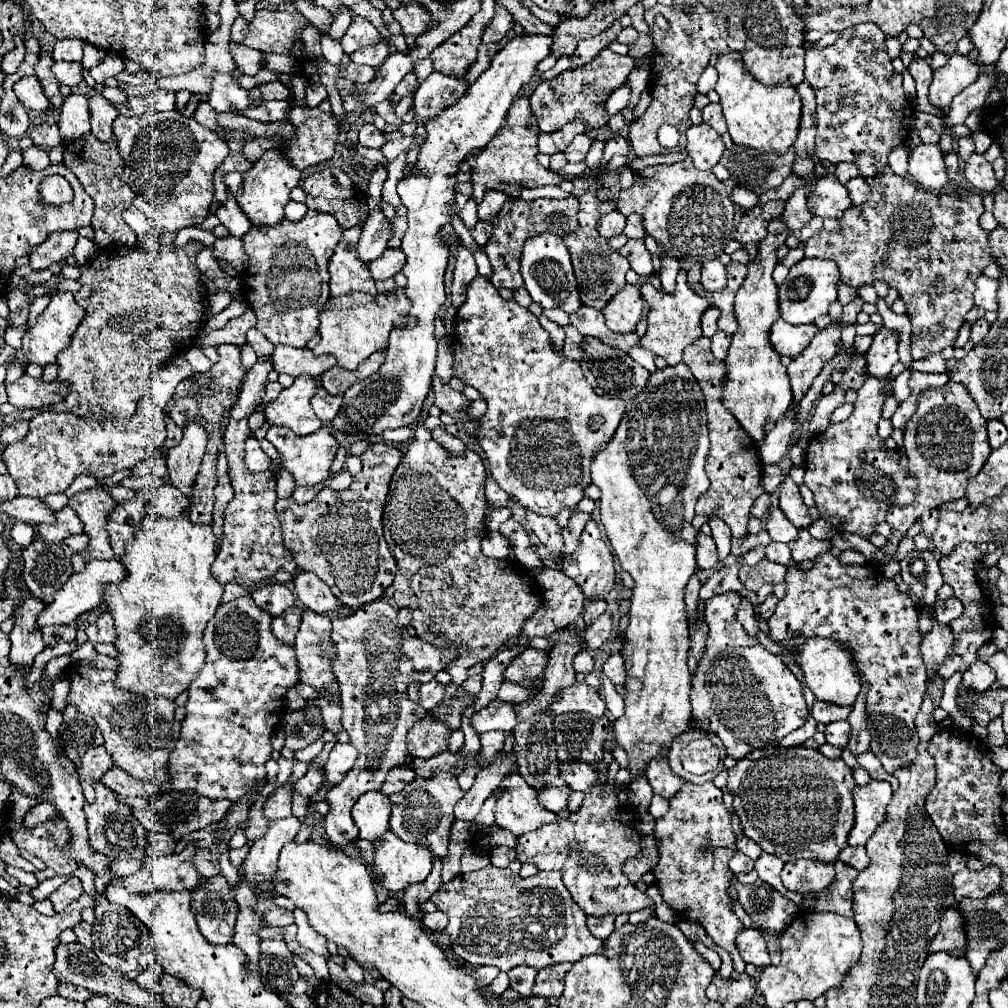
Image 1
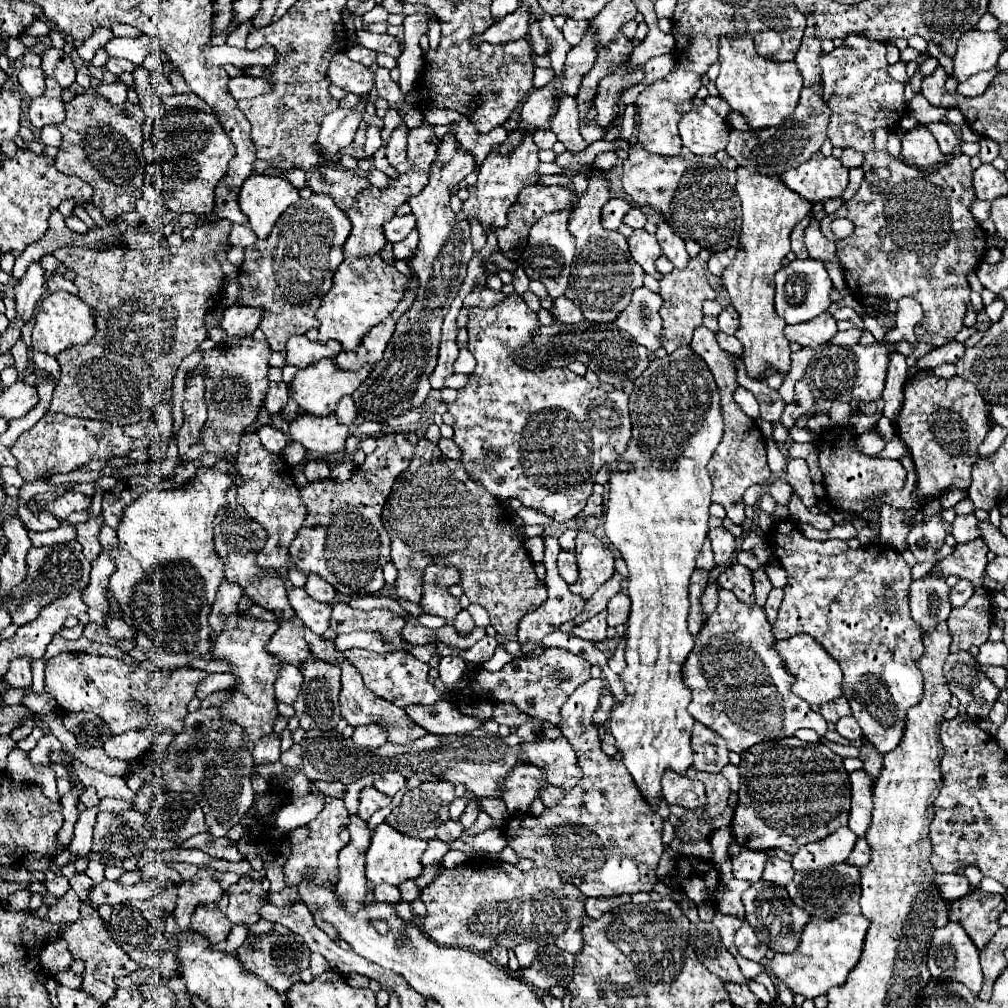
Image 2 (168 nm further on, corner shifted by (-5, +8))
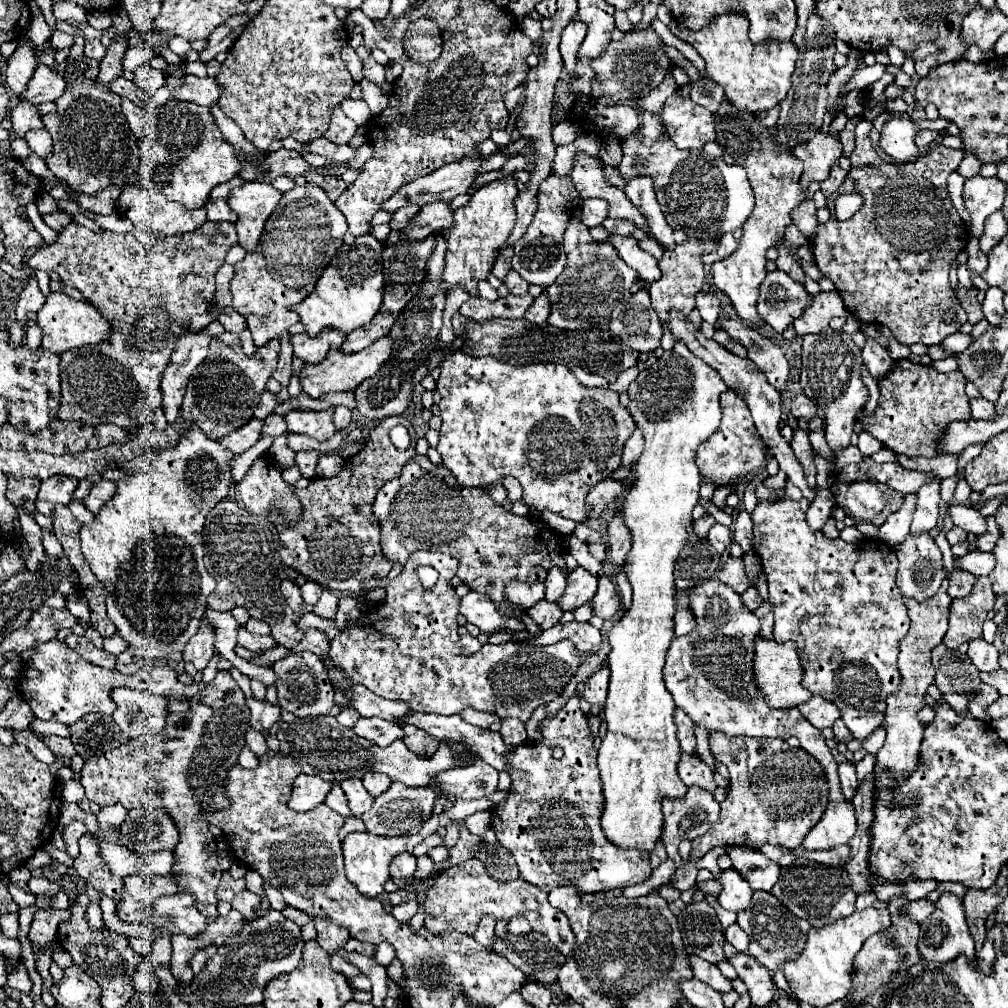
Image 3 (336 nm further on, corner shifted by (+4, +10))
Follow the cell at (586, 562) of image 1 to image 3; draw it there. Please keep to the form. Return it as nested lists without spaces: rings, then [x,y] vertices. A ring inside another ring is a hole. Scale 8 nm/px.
[[[576,568],[568,574],[568,586],[564,596],[558,600],[562,610],[576,610],[578,606],[590,602],[596,594],[598,580],[584,568]]]

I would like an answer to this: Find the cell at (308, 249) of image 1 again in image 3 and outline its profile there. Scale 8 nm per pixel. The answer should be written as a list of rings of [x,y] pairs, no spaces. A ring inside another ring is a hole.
[[[294,186],[282,194],[272,216],[266,220],[256,252],[246,254],[246,258],[234,266],[236,274],[230,282],[230,292],[234,294],[232,306],[246,318],[258,348],[274,336],[282,336],[300,320],[290,306],[302,302],[312,292],[322,270],[344,244],[346,228],[344,214],[320,186]]]

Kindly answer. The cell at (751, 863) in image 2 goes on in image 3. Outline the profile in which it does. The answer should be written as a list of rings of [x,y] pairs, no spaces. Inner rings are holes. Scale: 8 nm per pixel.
[[[732,868],[722,872],[718,878],[724,886],[724,892],[718,898],[720,906],[726,910],[732,910],[732,912],[748,910],[752,904],[752,894],[754,894],[752,888],[748,886],[748,882],[744,882],[744,878],[738,872],[734,872]]]

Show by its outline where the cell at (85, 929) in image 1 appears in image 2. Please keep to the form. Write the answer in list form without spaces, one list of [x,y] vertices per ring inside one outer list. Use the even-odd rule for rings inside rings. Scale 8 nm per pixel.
[[[81,904],[81,918],[73,922],[65,932],[63,938],[69,944],[69,950],[74,958],[81,958],[85,962],[85,972],[83,972],[83,984],[81,990],[91,994],[97,1002],[107,1002],[113,998],[115,992],[115,978],[121,978],[137,970],[139,966],[113,942],[111,934],[105,930],[105,922],[99,918],[97,910],[91,908],[89,904]]]

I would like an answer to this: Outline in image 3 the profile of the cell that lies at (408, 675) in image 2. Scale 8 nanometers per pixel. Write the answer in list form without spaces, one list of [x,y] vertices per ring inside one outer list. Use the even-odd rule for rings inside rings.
[[[428,550],[414,552],[408,558],[404,572],[388,582],[386,598],[378,604],[378,608],[362,612],[356,624],[346,626],[334,636],[334,640],[330,642],[330,658],[354,684],[364,684],[376,696],[382,696],[386,700],[406,702],[416,712],[450,716],[458,714],[464,708],[474,708],[480,712],[492,712],[498,718],[516,716],[526,722],[538,706],[556,698],[572,680],[574,672],[580,666],[580,652],[570,640],[562,640],[550,646],[532,646],[520,642],[506,642],[498,646],[484,644],[480,652],[470,656],[462,656],[460,644],[446,646],[444,642],[444,646],[434,646],[434,628],[458,628],[456,616],[450,616],[450,612],[458,612],[460,600],[452,586],[456,568],[458,560],[448,554]],[[418,566],[432,566],[438,572],[438,582],[432,588],[424,588],[418,580]]]

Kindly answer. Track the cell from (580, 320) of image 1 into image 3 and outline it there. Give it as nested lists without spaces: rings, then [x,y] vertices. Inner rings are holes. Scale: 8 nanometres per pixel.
[[[540,294],[538,298],[534,298],[532,306],[524,314],[524,318],[532,324],[542,324],[542,322],[546,322],[548,316],[550,316],[550,300],[546,294]]]

